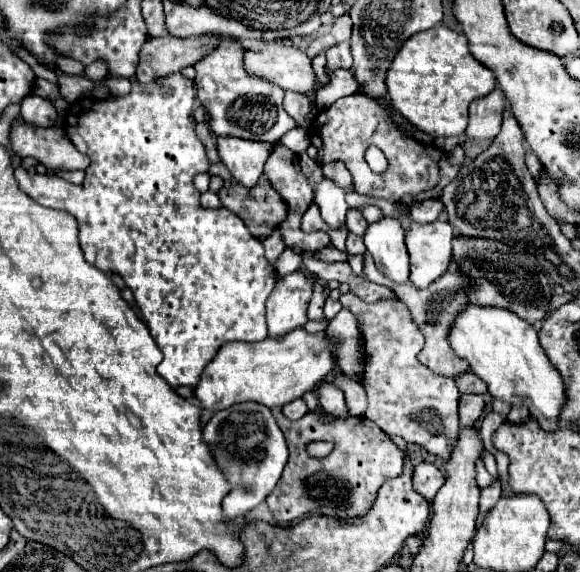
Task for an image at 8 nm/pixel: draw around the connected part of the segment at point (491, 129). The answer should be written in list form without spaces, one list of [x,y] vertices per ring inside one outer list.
[[[494,90],[484,98],[478,98],[470,104],[470,122],[466,128],[466,136],[474,140],[494,140],[502,126],[502,112],[506,108],[506,100],[502,90]]]

